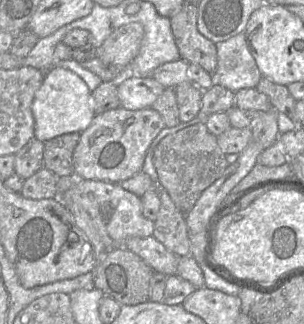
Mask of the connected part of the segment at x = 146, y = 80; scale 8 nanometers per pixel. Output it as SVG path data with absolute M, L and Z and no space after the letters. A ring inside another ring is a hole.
M126 75L116 82L120 106L130 110L151 108L165 87L151 76Z

